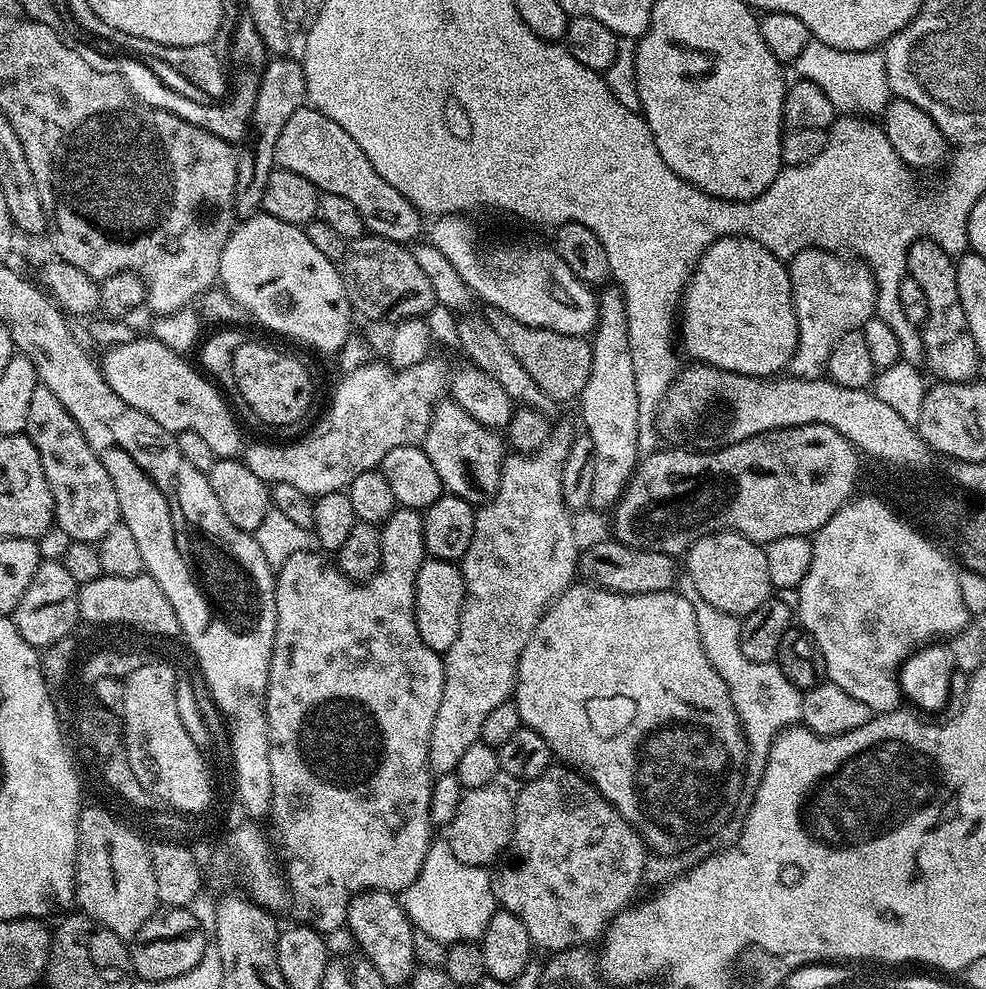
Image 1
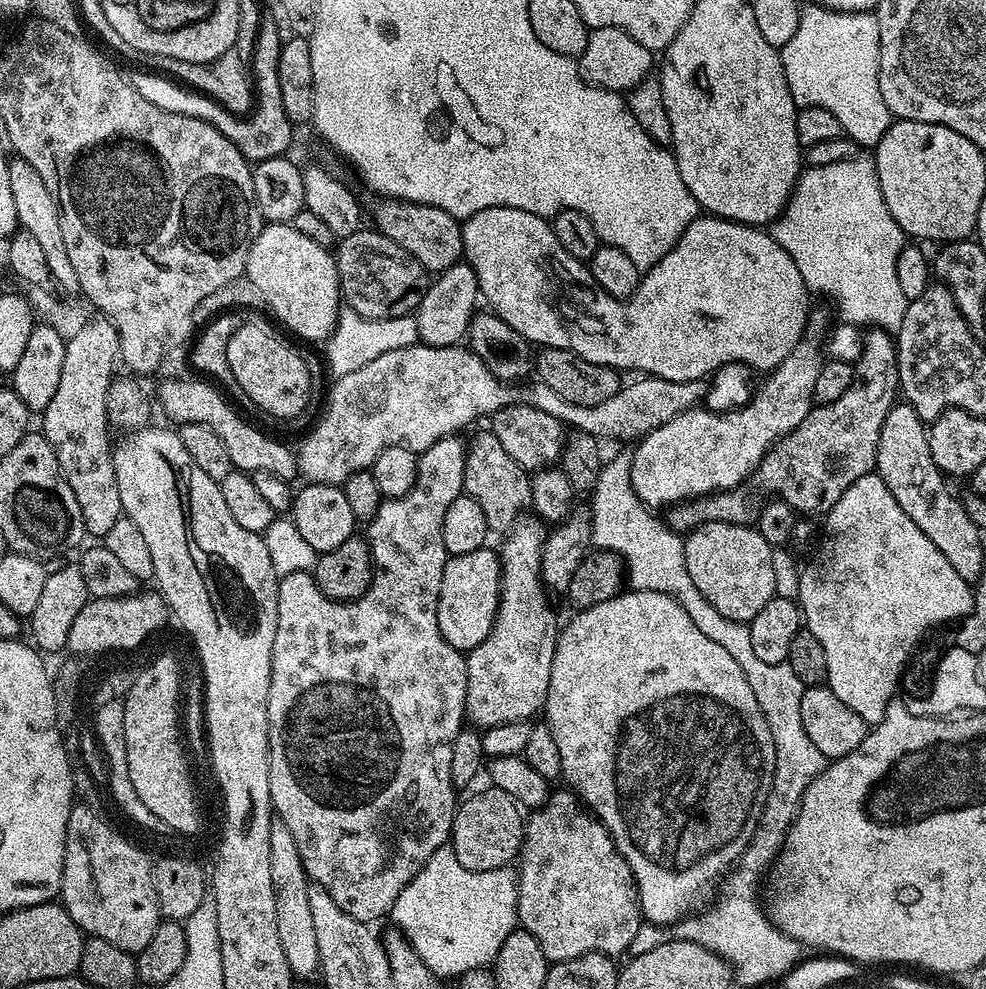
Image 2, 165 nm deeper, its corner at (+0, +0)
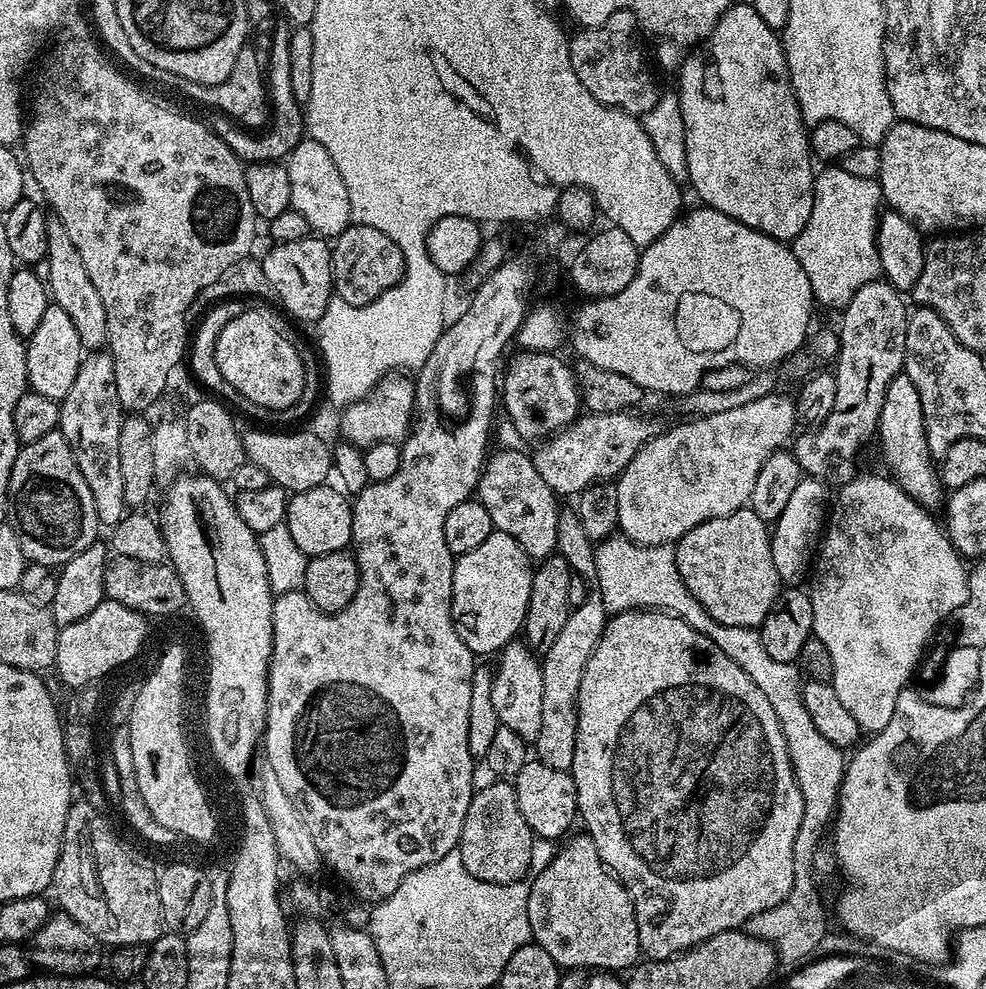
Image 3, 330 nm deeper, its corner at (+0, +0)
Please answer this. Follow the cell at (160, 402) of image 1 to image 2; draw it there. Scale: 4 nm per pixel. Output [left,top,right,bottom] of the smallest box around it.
[159,378,298,481]

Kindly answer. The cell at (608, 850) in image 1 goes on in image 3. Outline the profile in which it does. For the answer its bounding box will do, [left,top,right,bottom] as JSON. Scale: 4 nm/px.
[528,835,642,970]

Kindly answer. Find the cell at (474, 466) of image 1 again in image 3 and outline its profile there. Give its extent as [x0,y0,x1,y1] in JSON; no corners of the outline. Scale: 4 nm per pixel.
[478,448,561,562]

